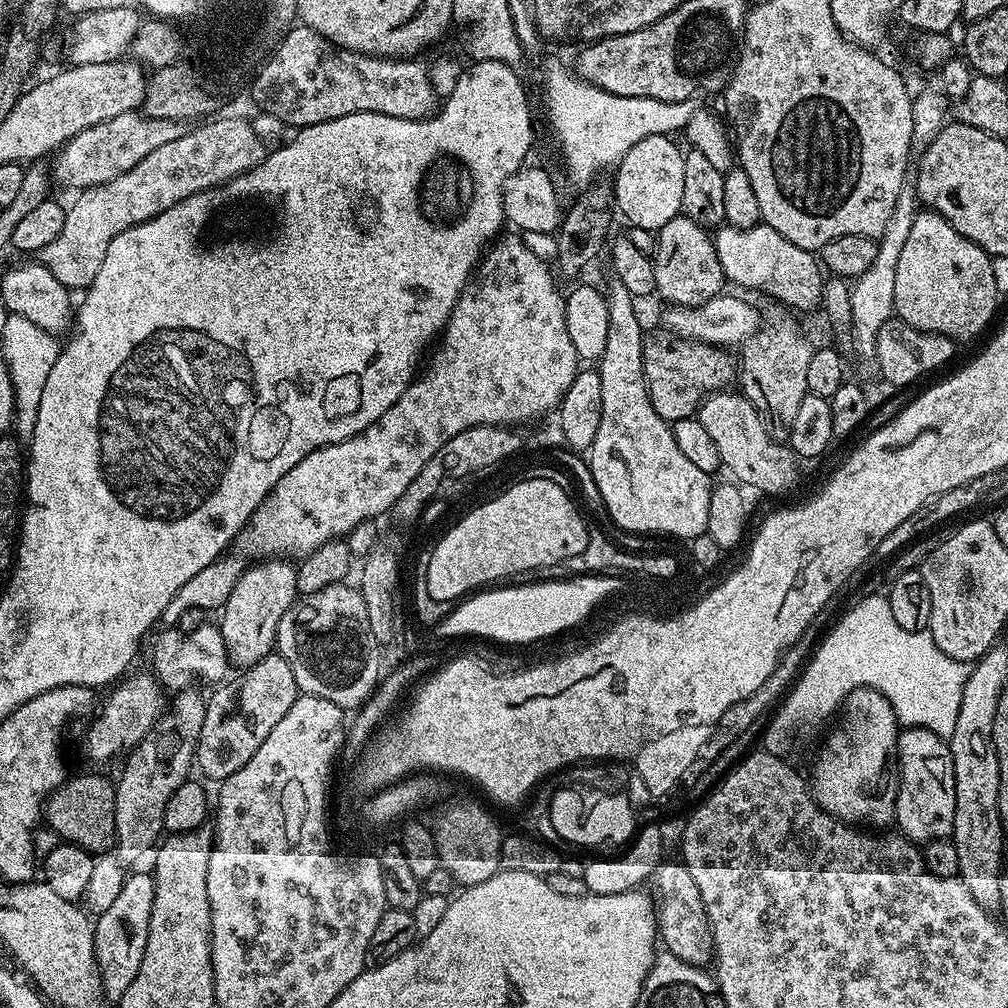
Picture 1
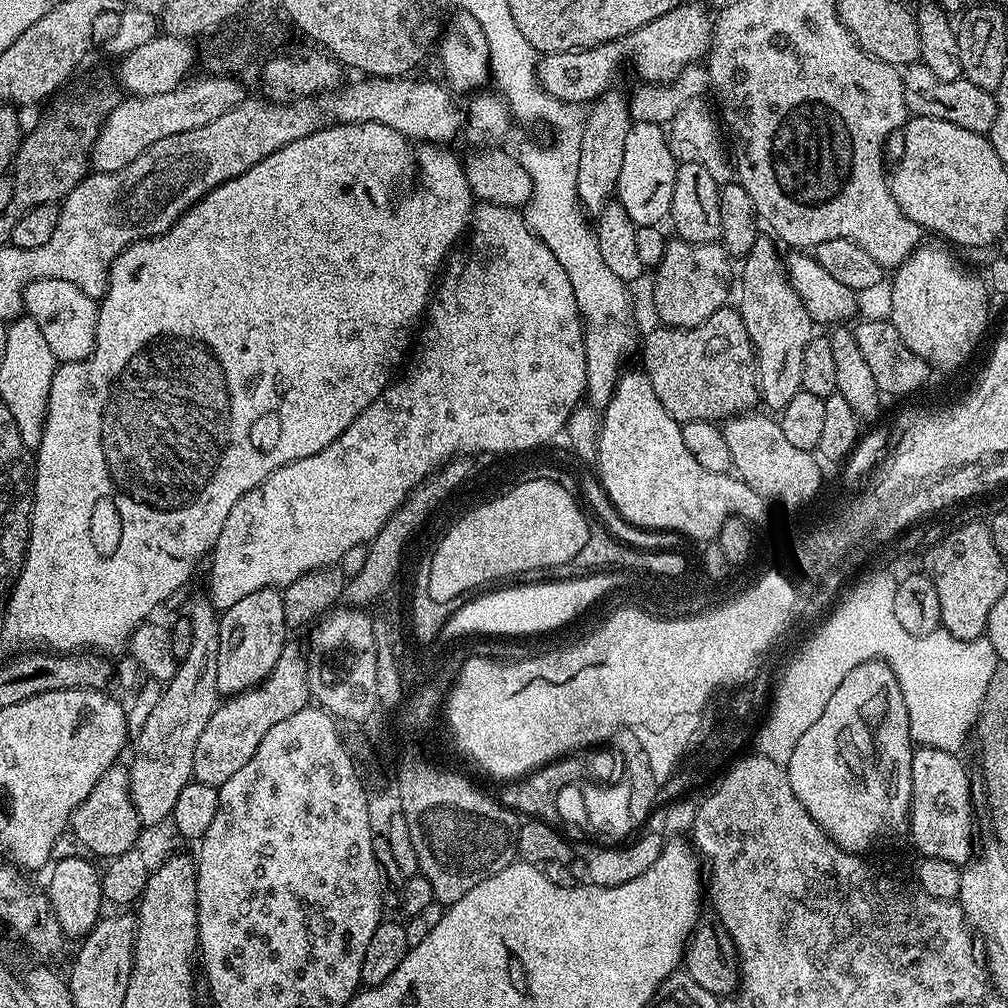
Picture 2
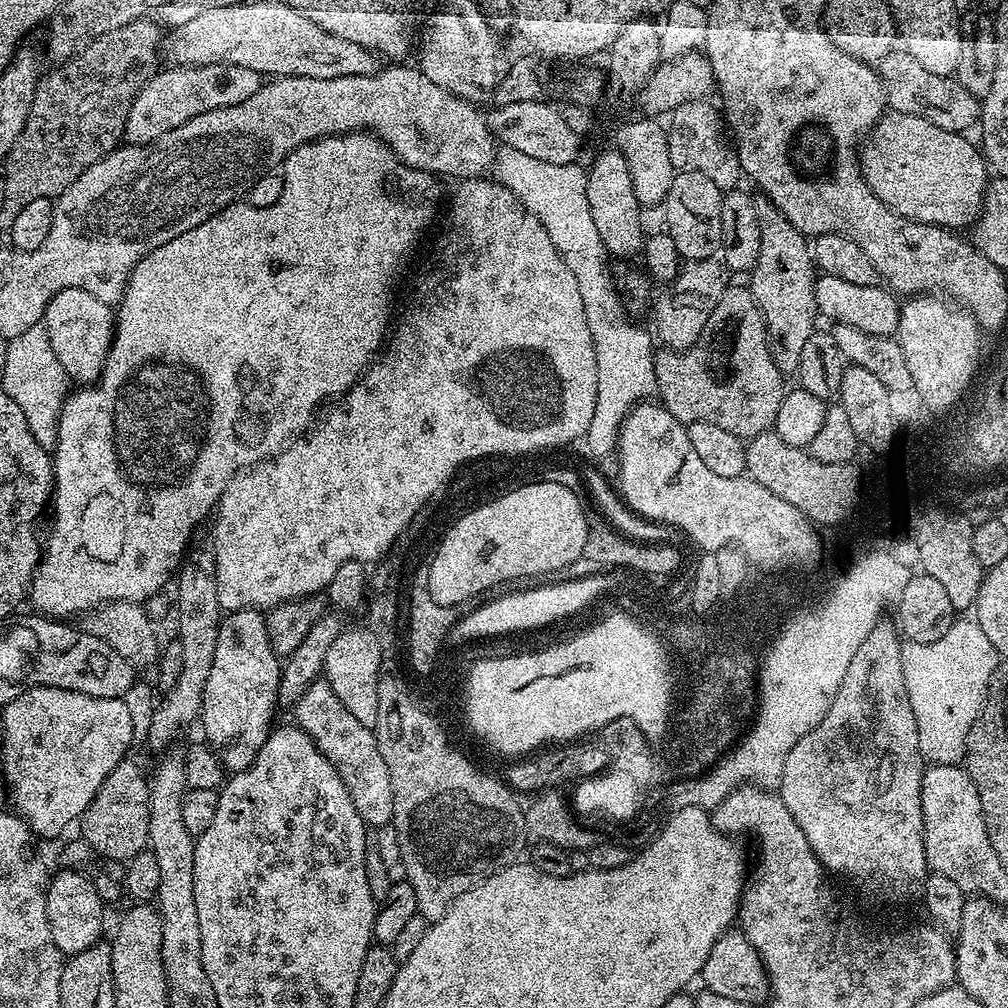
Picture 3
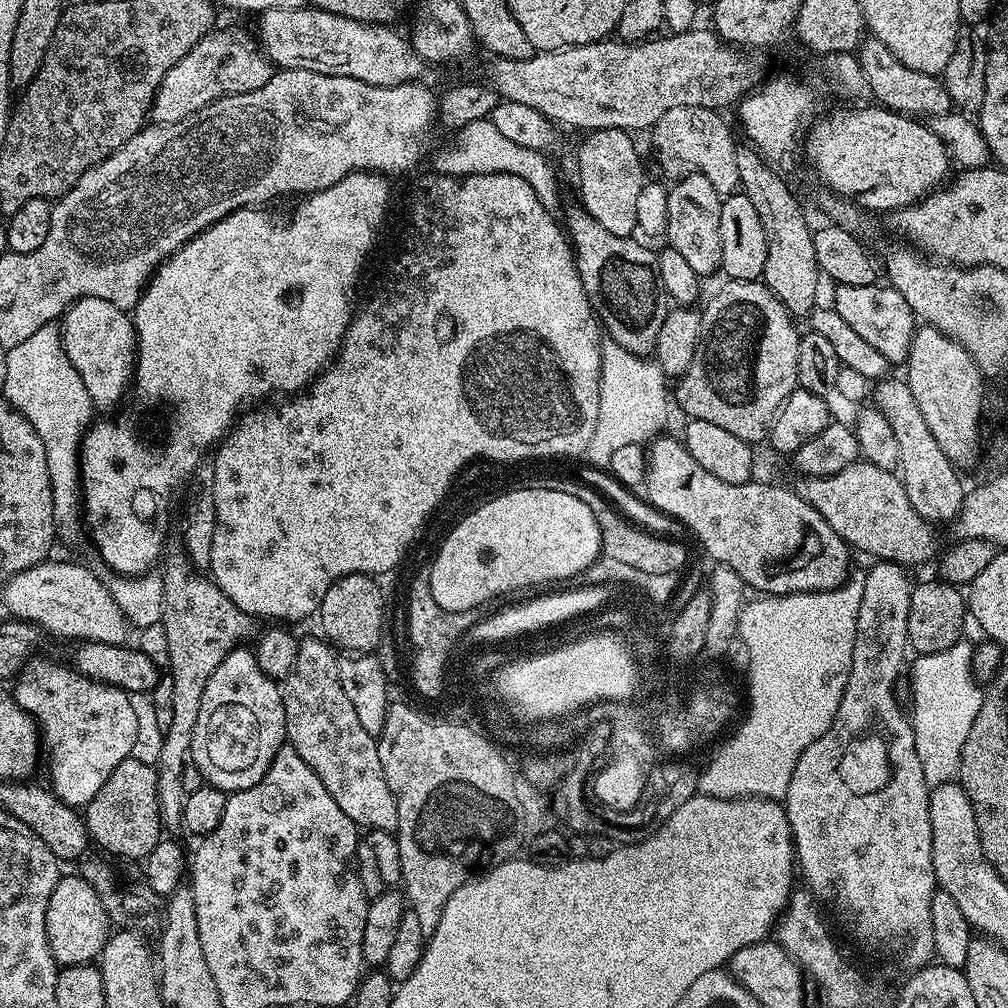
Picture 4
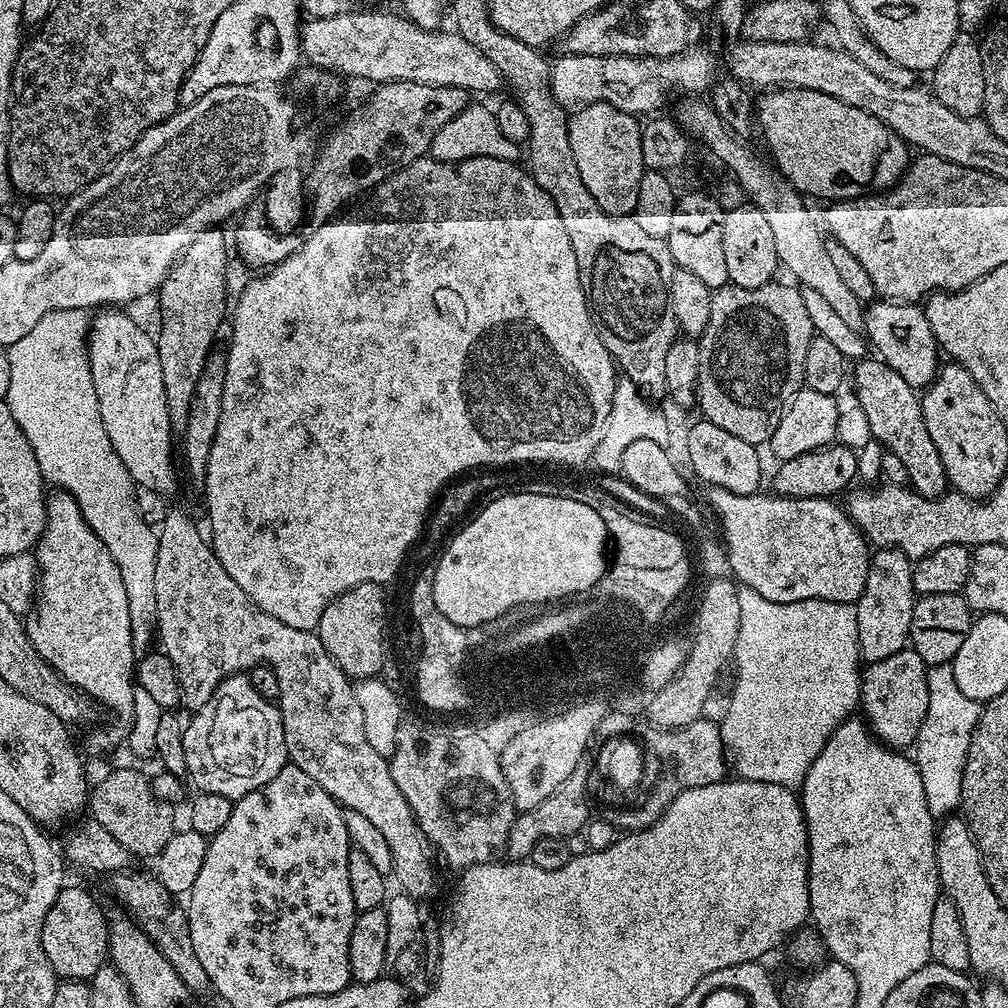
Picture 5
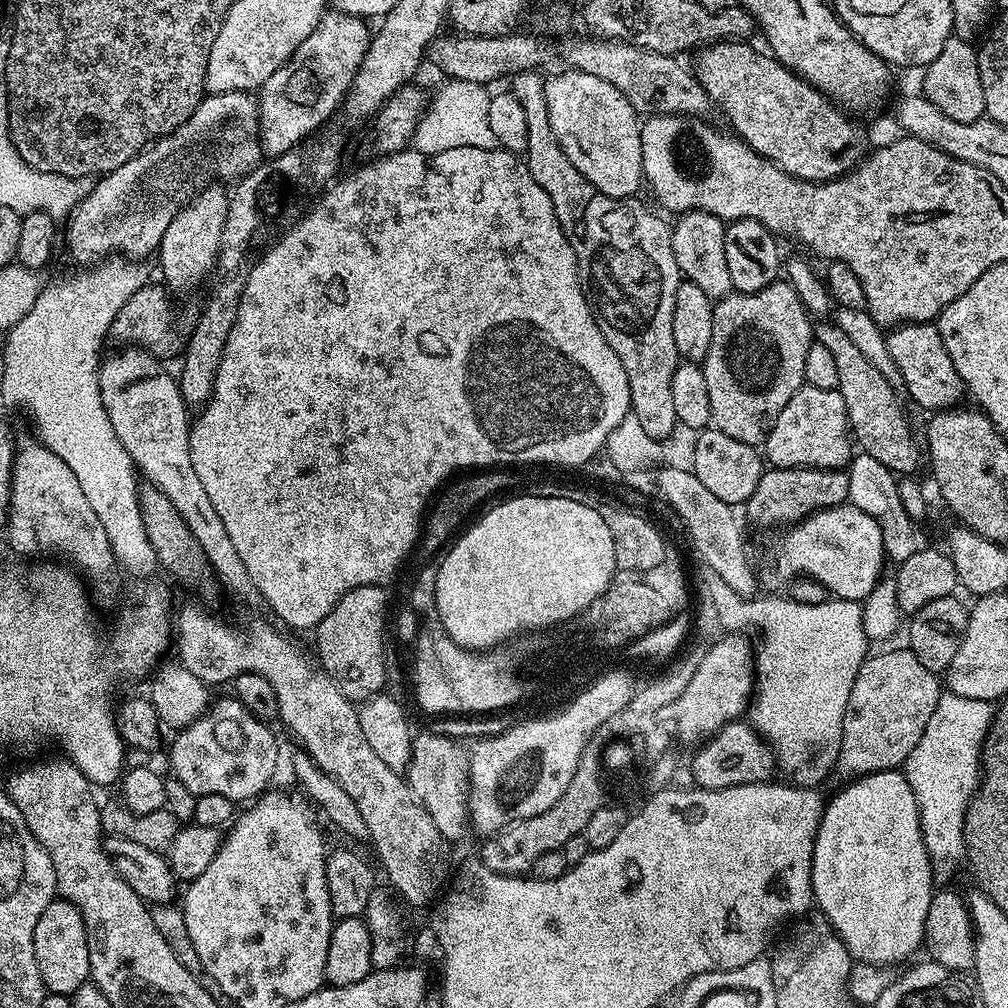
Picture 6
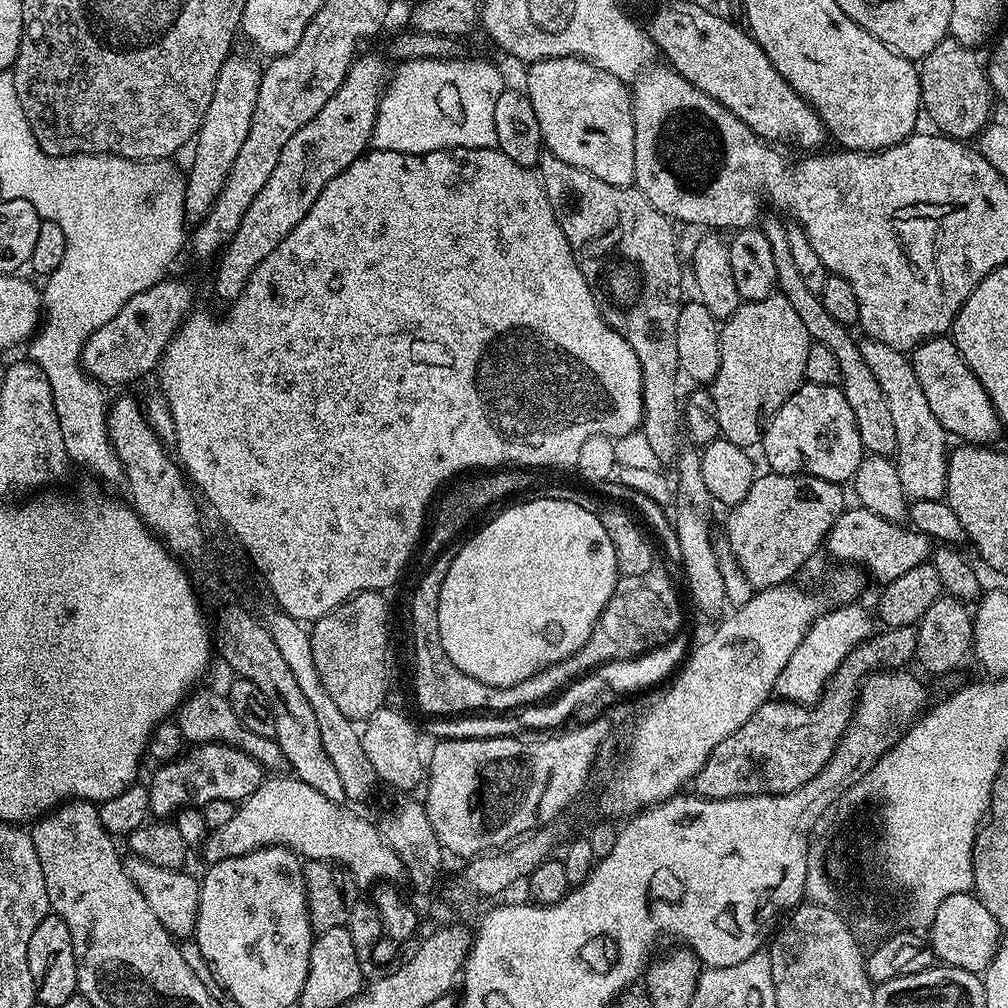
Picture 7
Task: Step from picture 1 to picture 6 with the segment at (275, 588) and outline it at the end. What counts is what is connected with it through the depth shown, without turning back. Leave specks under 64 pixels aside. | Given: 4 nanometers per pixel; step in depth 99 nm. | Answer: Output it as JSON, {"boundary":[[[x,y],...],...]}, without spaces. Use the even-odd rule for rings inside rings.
{"boundary":[[[219,700],[209,707],[202,719],[175,733],[176,741],[168,752],[171,775],[195,796],[223,794],[237,802],[251,801],[271,785],[268,783],[276,772],[280,748],[275,734],[268,729],[271,727],[250,714],[240,700]]]}

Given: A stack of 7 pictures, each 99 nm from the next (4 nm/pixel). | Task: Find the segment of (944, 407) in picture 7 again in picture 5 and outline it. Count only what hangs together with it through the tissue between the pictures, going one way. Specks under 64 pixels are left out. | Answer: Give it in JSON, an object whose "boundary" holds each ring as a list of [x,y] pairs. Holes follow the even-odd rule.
{"boundary":[[[877,299],[867,305],[863,331],[871,351],[884,360],[886,366],[898,370],[912,388],[923,390],[935,380],[942,367],[940,343],[934,338],[934,330],[930,330],[930,322],[926,322],[926,314],[919,303]]]}

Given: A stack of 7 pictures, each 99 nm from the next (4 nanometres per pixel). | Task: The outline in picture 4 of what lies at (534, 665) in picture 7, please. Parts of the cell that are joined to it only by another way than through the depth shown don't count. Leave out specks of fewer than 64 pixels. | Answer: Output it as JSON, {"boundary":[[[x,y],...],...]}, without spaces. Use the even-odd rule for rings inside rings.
{"boundary":[[[514,489],[501,491],[487,506],[460,516],[452,533],[440,544],[436,557],[431,557],[430,590],[442,610],[471,612],[479,604],[487,605],[495,595],[505,594],[520,586],[535,589],[551,580],[579,577],[586,566],[602,554],[600,527],[590,506],[574,495],[556,489]]]}

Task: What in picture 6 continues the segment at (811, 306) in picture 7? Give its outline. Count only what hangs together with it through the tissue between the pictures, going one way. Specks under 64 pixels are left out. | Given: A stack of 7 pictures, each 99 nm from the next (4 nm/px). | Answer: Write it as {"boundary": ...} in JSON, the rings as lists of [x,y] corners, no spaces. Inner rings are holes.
{"boundary":[[[820,322],[814,328],[815,343],[826,346],[838,369],[838,391],[846,402],[848,426],[863,455],[882,462],[895,474],[912,474],[922,460],[922,448],[916,445],[912,424],[904,413],[897,385],[882,378],[880,371],[854,346],[854,341],[834,322]]]}

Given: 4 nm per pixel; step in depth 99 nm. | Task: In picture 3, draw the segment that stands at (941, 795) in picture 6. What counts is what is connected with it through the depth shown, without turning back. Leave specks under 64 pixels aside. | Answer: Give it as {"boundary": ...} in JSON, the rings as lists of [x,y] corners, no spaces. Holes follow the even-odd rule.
{"boundary":[[[975,618],[957,619],[956,623],[938,638],[938,642],[907,642],[901,647],[902,666],[906,694],[910,698],[910,710],[914,710],[914,722],[918,722],[918,746],[928,764],[960,764],[964,758],[966,742],[978,714],[984,708],[984,699],[990,686],[990,678],[1002,657],[994,650],[990,638],[978,626]]]}

